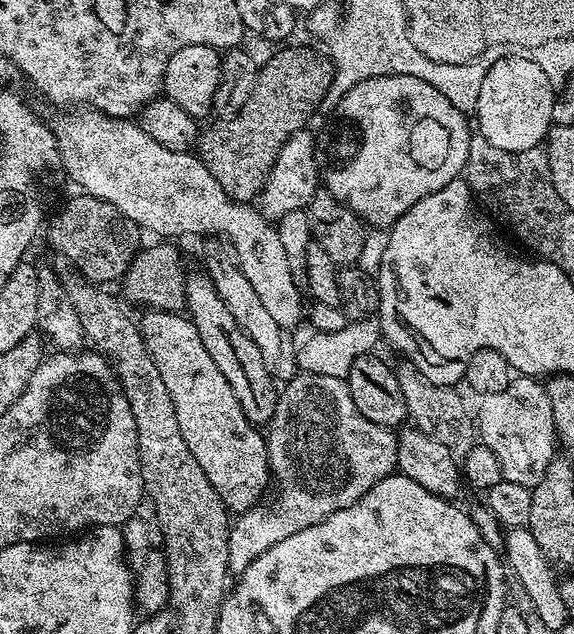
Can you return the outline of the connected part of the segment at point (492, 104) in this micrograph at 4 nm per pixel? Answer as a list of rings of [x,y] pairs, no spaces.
[[[517,56],[499,59],[487,71],[478,91],[475,110],[475,117],[477,117],[475,123],[478,132],[491,145],[496,146],[497,149],[505,149],[506,152],[525,152],[538,147],[546,140],[546,136],[554,124],[552,113],[556,98],[556,86],[537,64]]]

